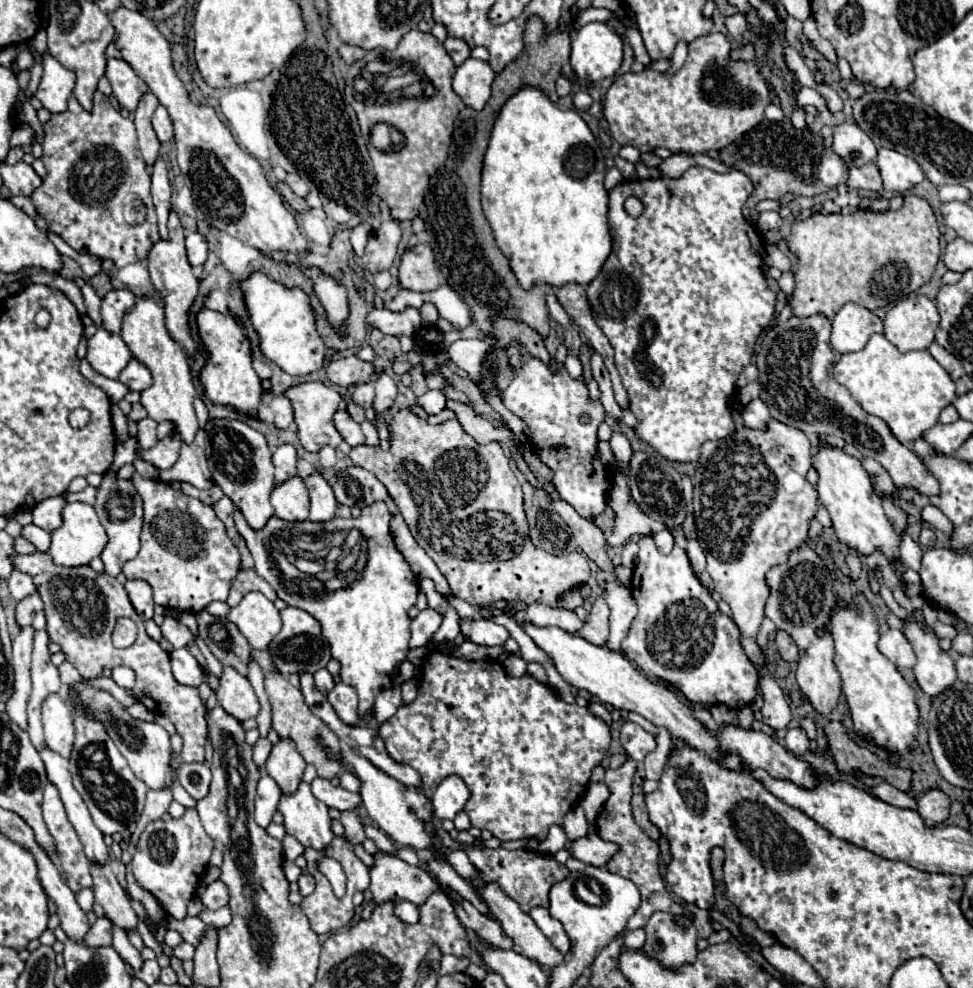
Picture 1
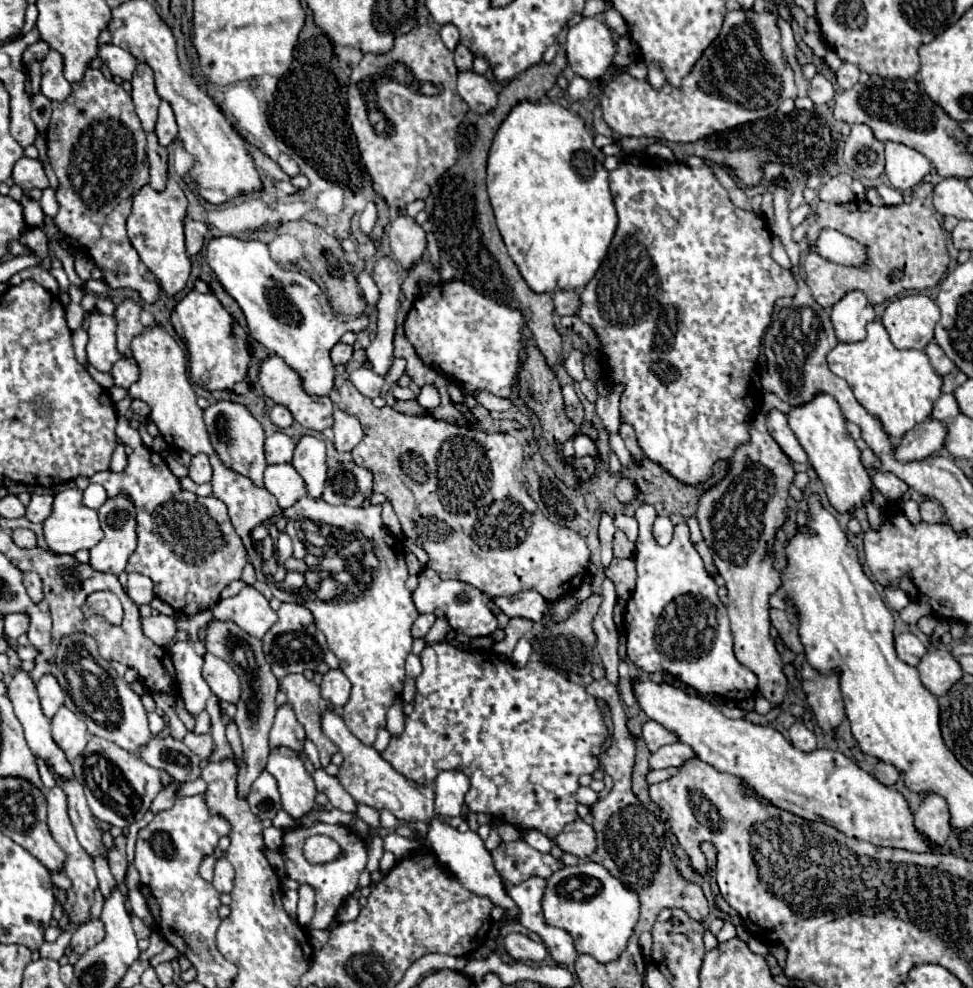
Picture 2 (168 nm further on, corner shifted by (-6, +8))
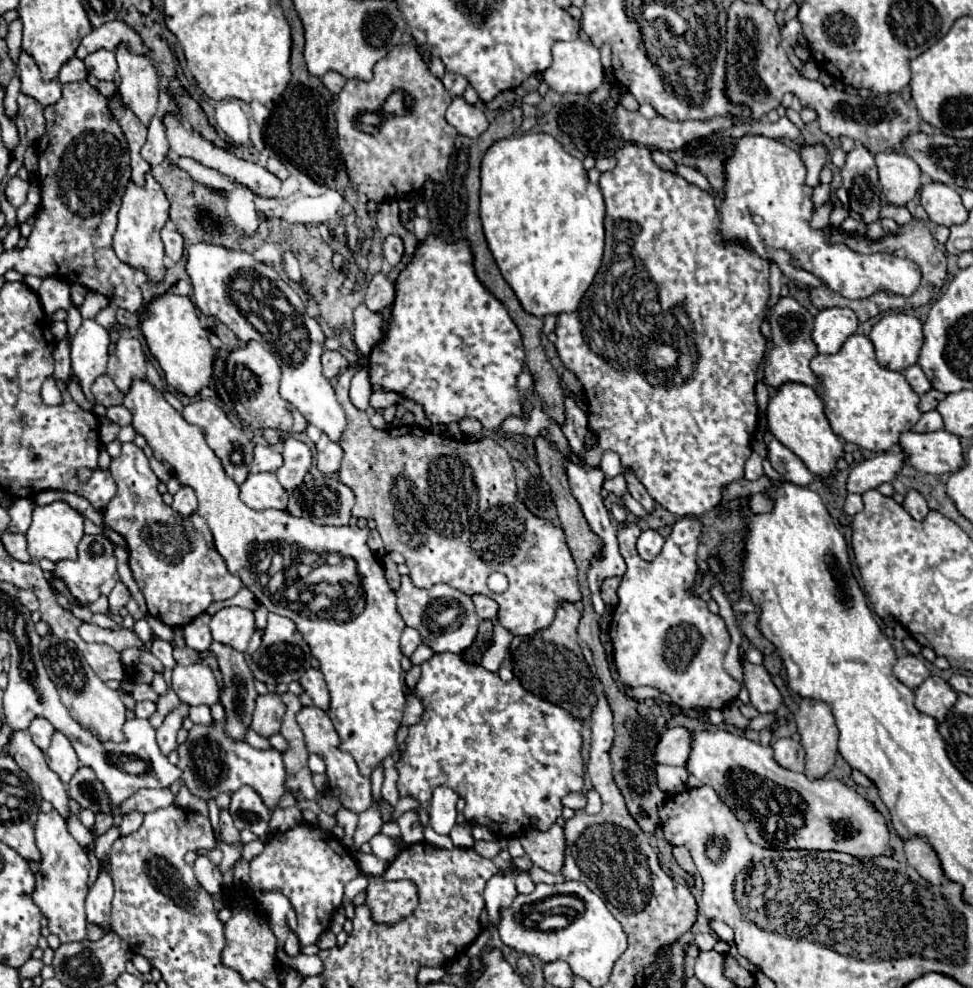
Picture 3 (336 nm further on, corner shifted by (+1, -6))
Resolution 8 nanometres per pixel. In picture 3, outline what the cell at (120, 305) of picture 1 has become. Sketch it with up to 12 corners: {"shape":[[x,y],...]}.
{"shape":[[117,341],[107,375],[123,393],[145,379],[139,341]]}

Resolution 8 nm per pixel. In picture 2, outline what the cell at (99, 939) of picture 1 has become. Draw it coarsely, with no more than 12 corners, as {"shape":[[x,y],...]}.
{"shape":[[100,919],[80,925],[70,947],[82,955],[104,939]]}

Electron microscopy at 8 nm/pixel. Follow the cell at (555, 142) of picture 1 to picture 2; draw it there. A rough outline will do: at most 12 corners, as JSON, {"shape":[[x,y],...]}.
{"shape":[[518,103],[488,195],[532,291],[582,289],[616,233],[604,153]]}

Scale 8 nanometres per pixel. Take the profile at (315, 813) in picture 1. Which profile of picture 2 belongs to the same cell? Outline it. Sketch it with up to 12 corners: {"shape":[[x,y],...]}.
{"shape":[[270,751],[282,809],[302,819],[316,809],[318,787],[298,755]]}

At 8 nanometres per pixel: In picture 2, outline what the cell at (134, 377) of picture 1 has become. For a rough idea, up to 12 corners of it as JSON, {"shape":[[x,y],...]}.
{"shape":[[134,357],[114,363],[112,377],[118,387],[128,389],[140,379]]}

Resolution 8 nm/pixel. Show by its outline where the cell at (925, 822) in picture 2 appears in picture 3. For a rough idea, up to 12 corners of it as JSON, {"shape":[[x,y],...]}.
{"shape":[[925,839],[905,843],[907,865],[929,883],[945,881],[939,859]]}

